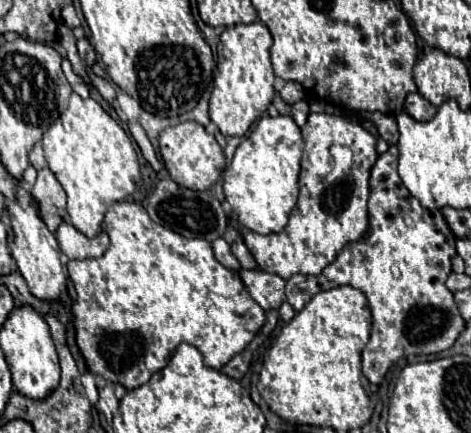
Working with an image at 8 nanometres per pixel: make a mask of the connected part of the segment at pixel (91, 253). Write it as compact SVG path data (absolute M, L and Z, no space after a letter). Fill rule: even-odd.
M62 222L56 230L56 238L60 244L60 250L72 260L84 260L84 258L98 258L108 250L108 236L102 232L96 238L88 238L82 232L78 232L72 224Z

